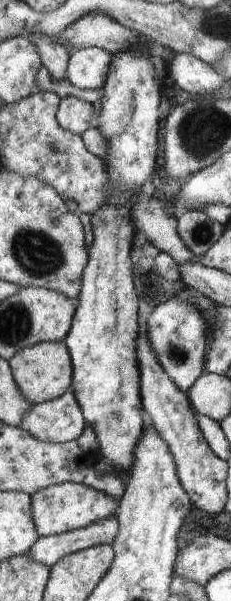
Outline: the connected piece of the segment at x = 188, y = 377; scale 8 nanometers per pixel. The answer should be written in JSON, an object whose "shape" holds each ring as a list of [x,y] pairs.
{"shape":[[[173,296],[169,300],[154,306],[146,321],[149,342],[161,362],[161,368],[177,389],[186,396],[187,390],[204,371],[204,355],[207,351],[209,329],[201,312],[180,296]]]}

